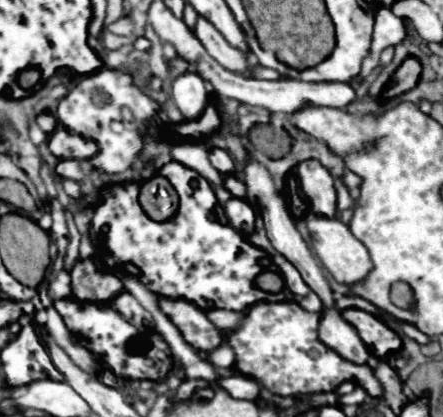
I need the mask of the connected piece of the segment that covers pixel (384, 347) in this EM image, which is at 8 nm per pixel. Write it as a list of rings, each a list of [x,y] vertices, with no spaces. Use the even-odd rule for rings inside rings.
[[[349,308],[349,310],[343,310],[343,318],[351,326],[355,326],[363,344],[373,356],[385,358],[387,354],[401,350],[401,338],[391,328],[387,328],[377,316],[365,310]]]

